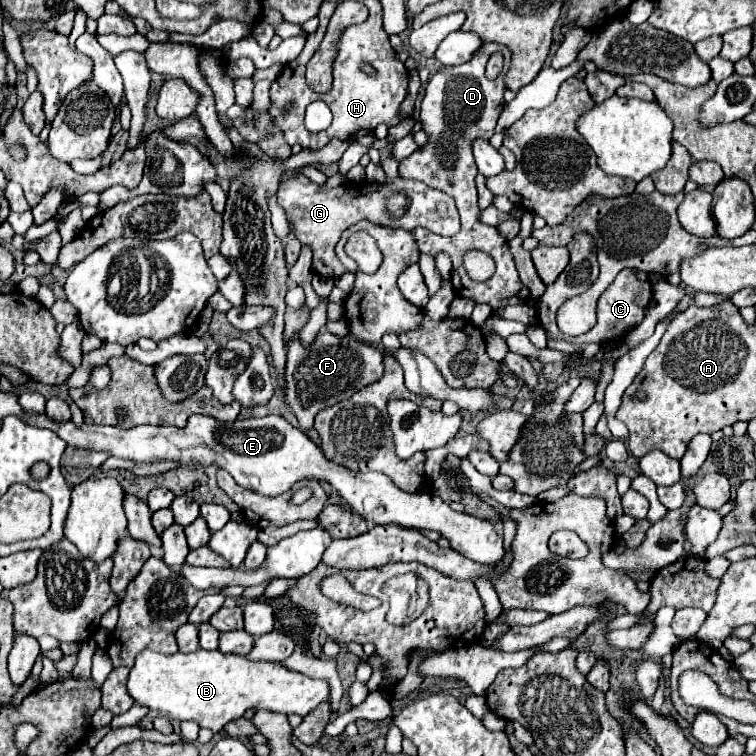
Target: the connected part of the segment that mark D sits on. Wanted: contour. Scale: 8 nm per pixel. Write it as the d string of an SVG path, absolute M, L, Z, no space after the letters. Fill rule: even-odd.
M486 42L480 46L480 50L472 56L470 62L438 70L432 76L432 80L426 84L426 96L422 100L422 110L420 110L420 122L422 122L422 130L428 136L428 142L418 152L404 158L398 168L400 178L422 180L428 186L442 190L454 198L458 212L460 212L460 222L462 222L462 228L456 236L444 238L444 236L432 234L426 228L417 227L414 229L414 237L422 254L436 258L440 252L444 252L450 256L452 268L454 268L452 286L458 296L474 298L476 302L486 302L494 310L506 306L508 298L522 290L522 282L518 278L514 258L508 250L508 240L502 238L494 226L480 222L478 192L476 192L478 170L476 170L474 154L472 154L472 138L490 140L490 136L494 134L496 120L504 106L504 96L502 96L506 90L504 74L510 70L510 64L512 64L512 50L508 50L508 46L496 44L496 42ZM496 50L500 50L504 54L504 70L496 80L486 80L484 66L488 62L488 56ZM470 248L488 252L496 262L496 274L492 278L488 278L486 282L470 280L462 266L462 254Z

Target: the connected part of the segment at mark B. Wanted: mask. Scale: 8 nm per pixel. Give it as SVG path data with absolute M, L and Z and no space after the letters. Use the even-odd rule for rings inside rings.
M144 650L136 656L136 662L128 676L128 692L138 702L148 706L150 710L162 712L162 716L172 720L194 720L200 728L208 728L212 732L220 732L224 724L238 720L246 714L246 710L270 710L282 714L310 714L320 702L330 696L330 688L324 680L312 680L300 672L288 670L282 664L274 662L252 662L240 654L222 654L220 650L196 650L192 654L158 654L152 650Z

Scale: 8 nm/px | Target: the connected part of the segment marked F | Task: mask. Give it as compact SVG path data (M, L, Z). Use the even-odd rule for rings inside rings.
M298 332L286 342L286 402L294 412L300 430L312 430L314 416L336 402L348 400L356 390L376 382L382 376L382 352L374 346L362 344L352 336L334 336L330 332L318 334L310 346L302 346Z

